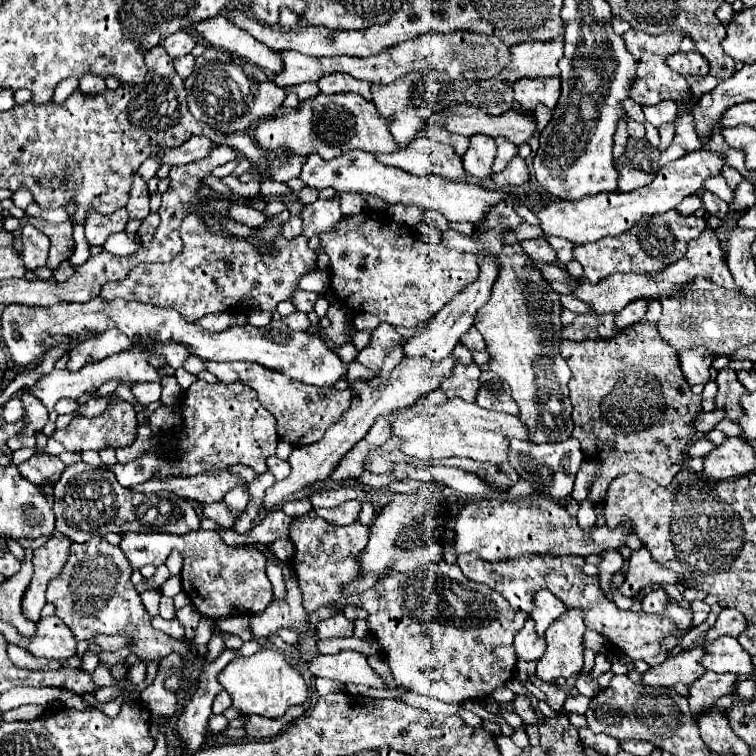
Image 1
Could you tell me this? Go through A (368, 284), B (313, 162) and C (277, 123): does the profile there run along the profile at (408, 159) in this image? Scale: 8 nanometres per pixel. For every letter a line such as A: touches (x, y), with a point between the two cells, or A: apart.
A: apart
B: touches (415, 173)
C: touches (385, 152)

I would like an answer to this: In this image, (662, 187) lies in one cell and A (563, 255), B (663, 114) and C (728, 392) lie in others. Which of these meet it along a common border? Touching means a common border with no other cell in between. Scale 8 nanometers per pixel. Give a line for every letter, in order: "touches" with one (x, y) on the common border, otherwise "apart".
A: touches (561, 238)
B: apart
C: apart

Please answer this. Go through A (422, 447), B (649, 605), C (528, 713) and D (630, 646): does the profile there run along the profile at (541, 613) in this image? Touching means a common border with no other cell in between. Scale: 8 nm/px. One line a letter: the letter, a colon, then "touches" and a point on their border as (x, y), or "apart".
A: apart
B: apart
C: apart
D: touches (552, 595)

